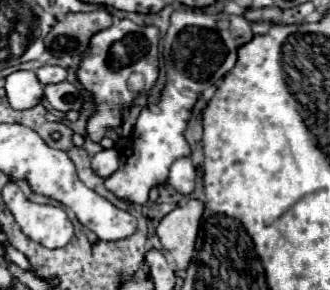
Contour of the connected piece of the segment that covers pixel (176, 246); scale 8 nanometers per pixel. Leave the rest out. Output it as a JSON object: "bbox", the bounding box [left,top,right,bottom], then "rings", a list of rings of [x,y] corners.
{"bbox":[157,200,203,270],"rings":[[[187,200],[185,206],[177,206],[157,226],[157,236],[179,270],[185,270],[195,250],[195,238],[203,214],[201,200]]]}

